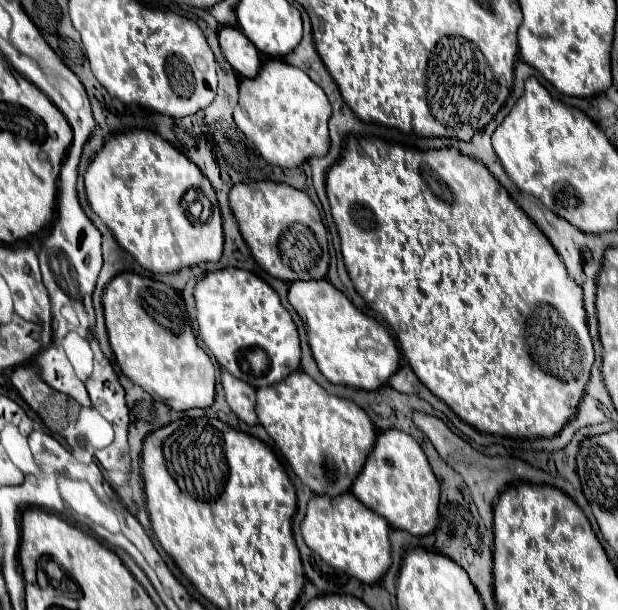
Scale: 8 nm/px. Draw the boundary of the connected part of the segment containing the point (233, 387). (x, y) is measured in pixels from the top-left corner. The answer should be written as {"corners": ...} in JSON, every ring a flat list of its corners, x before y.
{"corners":[[221,371,221,385,225,391,225,401,229,403,231,411,247,425,255,425,257,423,255,389,249,383,233,377,229,371]]}

